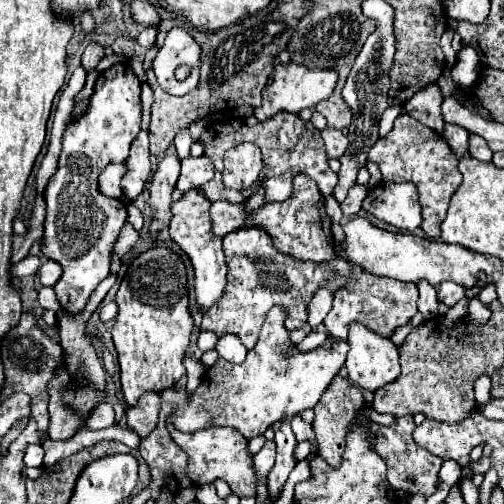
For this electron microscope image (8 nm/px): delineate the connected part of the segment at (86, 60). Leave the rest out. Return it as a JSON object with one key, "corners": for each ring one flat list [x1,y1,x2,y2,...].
{"corners":[[90,43,82,53,82,65,86,71,96,69,98,61,104,57,104,47,100,43]]}

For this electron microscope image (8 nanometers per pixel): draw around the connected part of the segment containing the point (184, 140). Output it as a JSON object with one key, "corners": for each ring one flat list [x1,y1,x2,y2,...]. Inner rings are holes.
{"corners":[[186,127,186,129,180,129,180,131,176,133,176,137,174,137,174,145,176,145,176,151,178,151,178,157,180,157,180,159,188,157,188,151,190,151,190,145,192,145,188,127]]}

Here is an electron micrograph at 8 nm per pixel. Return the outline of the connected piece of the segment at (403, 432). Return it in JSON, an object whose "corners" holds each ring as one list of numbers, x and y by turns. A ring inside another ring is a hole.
{"corners":[[410,415,398,417,388,427,372,423,370,425,372,447,386,461,386,467,388,467,386,479,388,479,388,483,390,483,392,489,402,489,402,491,408,491,408,493,424,493,426,497,430,497,436,491,438,471,442,467,442,461,438,461,438,457,434,457,432,453,426,453,426,449,414,445,414,439,412,439,414,427,416,425,414,425,414,421,412,421]]}

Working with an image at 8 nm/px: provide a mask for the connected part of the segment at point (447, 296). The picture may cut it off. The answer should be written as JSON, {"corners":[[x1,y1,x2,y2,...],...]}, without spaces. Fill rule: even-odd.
{"corners":[[446,281,446,283,438,285,436,291,438,291,438,301,448,305,448,307,456,305,464,297,464,291,460,289,460,285,454,285,452,281]]}

